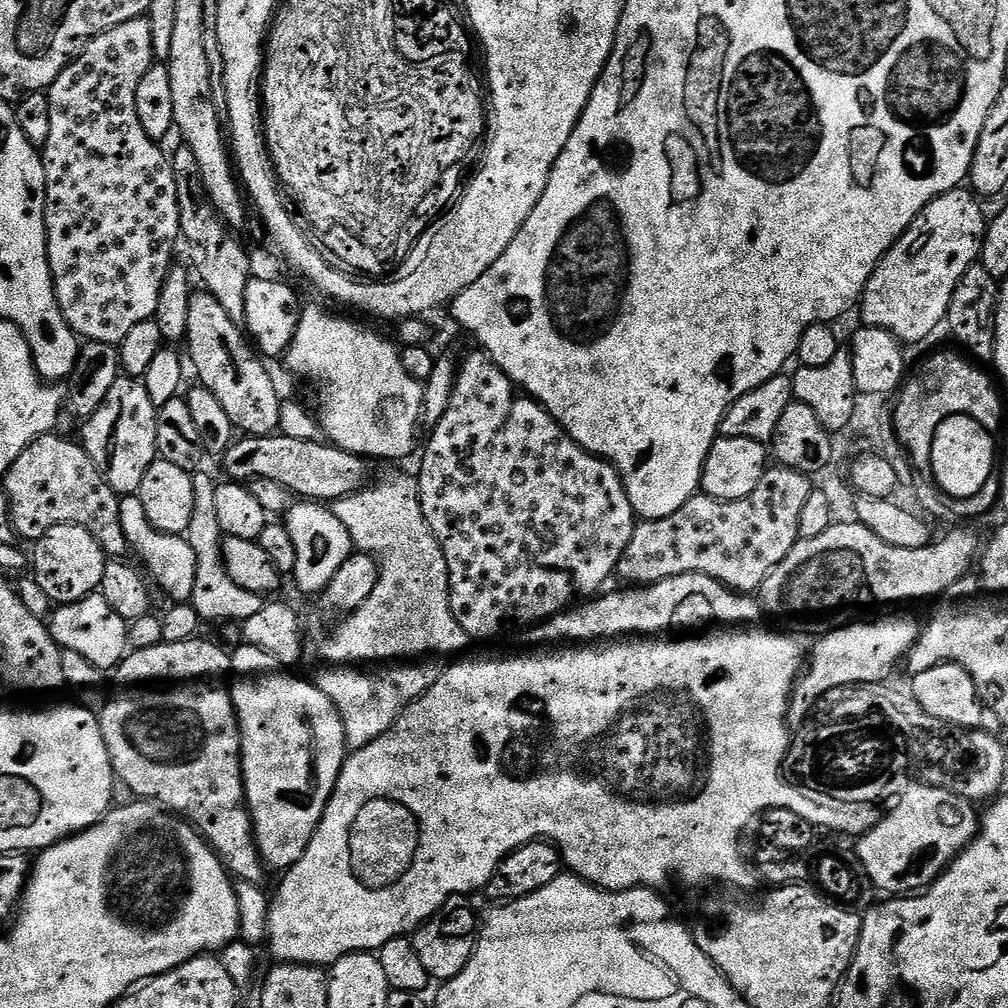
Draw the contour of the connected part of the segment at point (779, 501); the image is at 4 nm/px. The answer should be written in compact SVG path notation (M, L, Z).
M783 466L769 467L762 482L754 489L754 494L746 494L746 498L737 500L715 500L712 496L697 494L689 498L674 514L666 514L666 518L657 520L640 520L634 534L630 538L630 546L622 550L618 576L632 586L657 584L671 576L681 576L697 572L714 578L719 584L725 584L733 592L745 594L755 593L764 585L765 576L769 576L794 550L798 534L798 518L802 518L802 510L806 498L814 491L812 481L805 473L796 472L793 468Z

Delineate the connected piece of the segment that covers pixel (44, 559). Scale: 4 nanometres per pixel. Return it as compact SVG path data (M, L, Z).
M77 524L54 526L37 540L40 541L37 542L36 549L30 552L30 572L38 586L46 590L53 605L77 604L99 589L106 554L85 528Z

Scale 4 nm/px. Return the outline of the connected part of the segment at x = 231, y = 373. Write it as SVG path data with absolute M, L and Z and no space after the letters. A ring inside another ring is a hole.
M207 290L192 293L186 334L191 371L193 368L202 387L222 402L222 410L226 410L233 429L240 431L241 428L241 433L250 436L273 435L279 426L282 396L276 393L276 384L266 366L268 364L250 343L245 329L232 320L226 310L222 310L218 298L211 296Z

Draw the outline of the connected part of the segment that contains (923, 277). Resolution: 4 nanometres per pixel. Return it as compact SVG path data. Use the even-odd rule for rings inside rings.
M961 186L931 200L922 210L922 214L914 218L912 225L880 259L874 274L870 274L866 282L858 313L860 312L864 319L861 321L867 327L886 330L891 336L908 345L926 339L939 324L941 327L947 321L950 298L954 298L954 290L958 282L962 282L962 274L966 274L966 270L970 270L970 266L977 263L980 248L984 244L984 232L988 229L989 217L984 216L984 208L979 202L981 203L975 191Z

